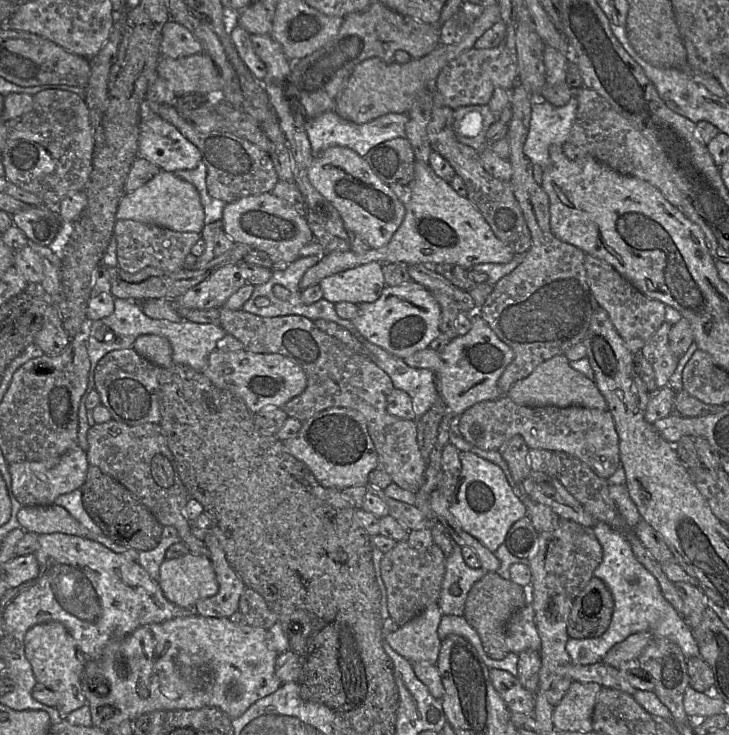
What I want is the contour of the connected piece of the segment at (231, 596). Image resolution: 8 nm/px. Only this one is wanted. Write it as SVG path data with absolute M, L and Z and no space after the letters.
M206 531L202 541L208 549L208 557L215 571L219 589L214 596L197 602L193 609L201 616L229 618L239 610L239 600L246 585L230 567L217 537Z

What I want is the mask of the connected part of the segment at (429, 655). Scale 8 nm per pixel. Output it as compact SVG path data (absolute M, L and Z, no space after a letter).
M438 603L431 604L413 620L385 635L385 641L411 663L435 665L442 642L438 634L442 616Z

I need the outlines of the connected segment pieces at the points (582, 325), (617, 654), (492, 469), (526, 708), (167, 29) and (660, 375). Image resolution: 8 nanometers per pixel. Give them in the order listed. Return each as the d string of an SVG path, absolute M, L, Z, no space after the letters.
M519 82L515 84L509 93L512 118L508 124L506 137L510 148L509 161L513 168L510 182L530 230L532 244L530 249L522 255L521 263L493 286L493 290L485 303L477 311L499 339L514 351L514 359L498 380L498 387L502 395L507 395L515 382L528 377L543 362L554 356L565 355L571 347L582 343L588 331L593 312L597 307L589 288L584 266L586 255L581 249L559 240L552 233L549 197L542 189L541 184L535 181L533 164L523 152L530 126L531 106L535 98L530 96L525 87Z
M649 631L637 632L613 646L603 659L605 664L618 669L633 665L650 643L653 635Z
M473 452L460 453L462 469L450 498L450 511L460 526L492 553L504 544L511 526L527 515L527 507L516 496L503 470Z
M490 669L490 678L511 713L533 714L534 693L523 687L518 677L506 670Z
M170 19L162 30L160 51L162 57L177 59L201 53L203 48L186 27Z
M663 322L640 351L653 367L657 389L668 386L679 361L669 345L671 327L669 323Z

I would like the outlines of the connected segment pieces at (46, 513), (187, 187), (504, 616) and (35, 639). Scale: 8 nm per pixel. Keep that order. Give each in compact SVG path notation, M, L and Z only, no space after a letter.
M55 504L22 506L17 513L17 519L20 527L28 532L34 532L38 535L56 532L72 534L99 542L115 553L128 556L133 561L138 559L139 551L118 545L103 534L92 533L62 506Z
M163 170L143 186L125 193L116 212L116 220L136 220L176 232L201 233L205 226L204 218L200 195L195 186L175 176L173 172Z
M488 572L470 590L464 617L479 634L488 656L503 660L509 653L506 642L506 624L512 614L529 602L529 587L522 587L510 579L501 577L497 572Z
M50 621L34 625L26 632L24 644L25 656L31 663L37 682L56 693L56 708L62 718L87 704L82 690L82 674L88 658L62 623Z

